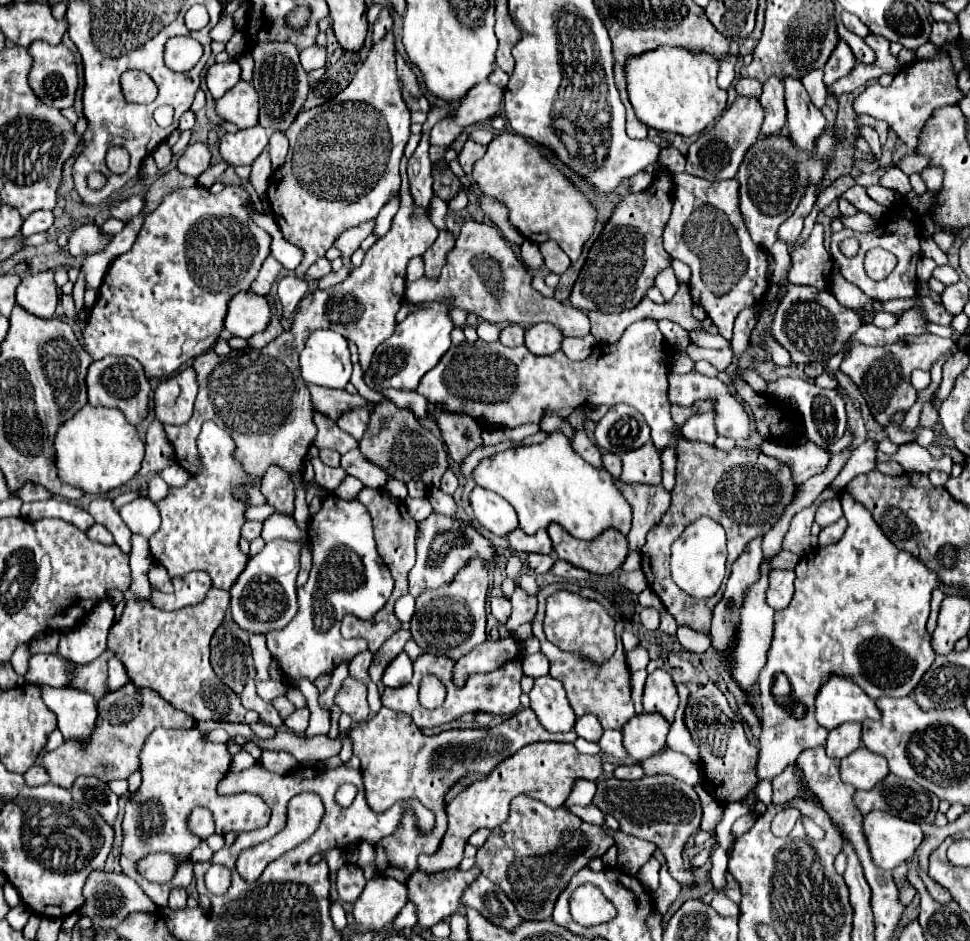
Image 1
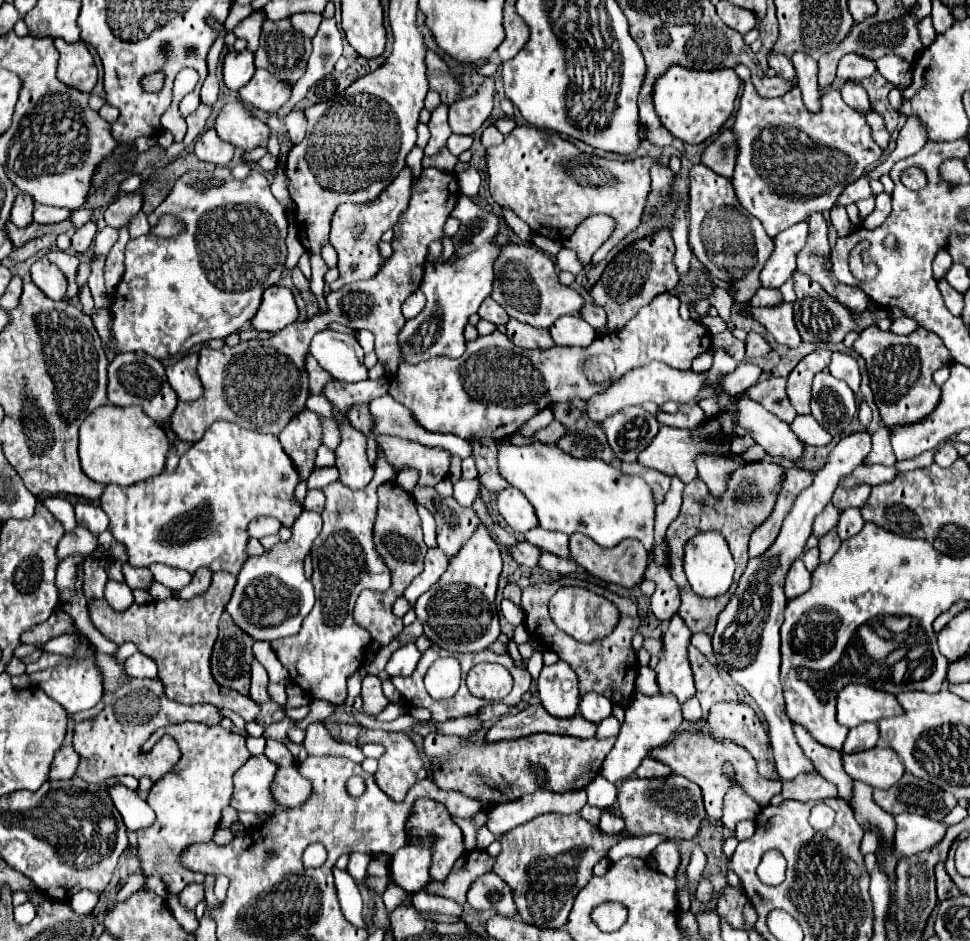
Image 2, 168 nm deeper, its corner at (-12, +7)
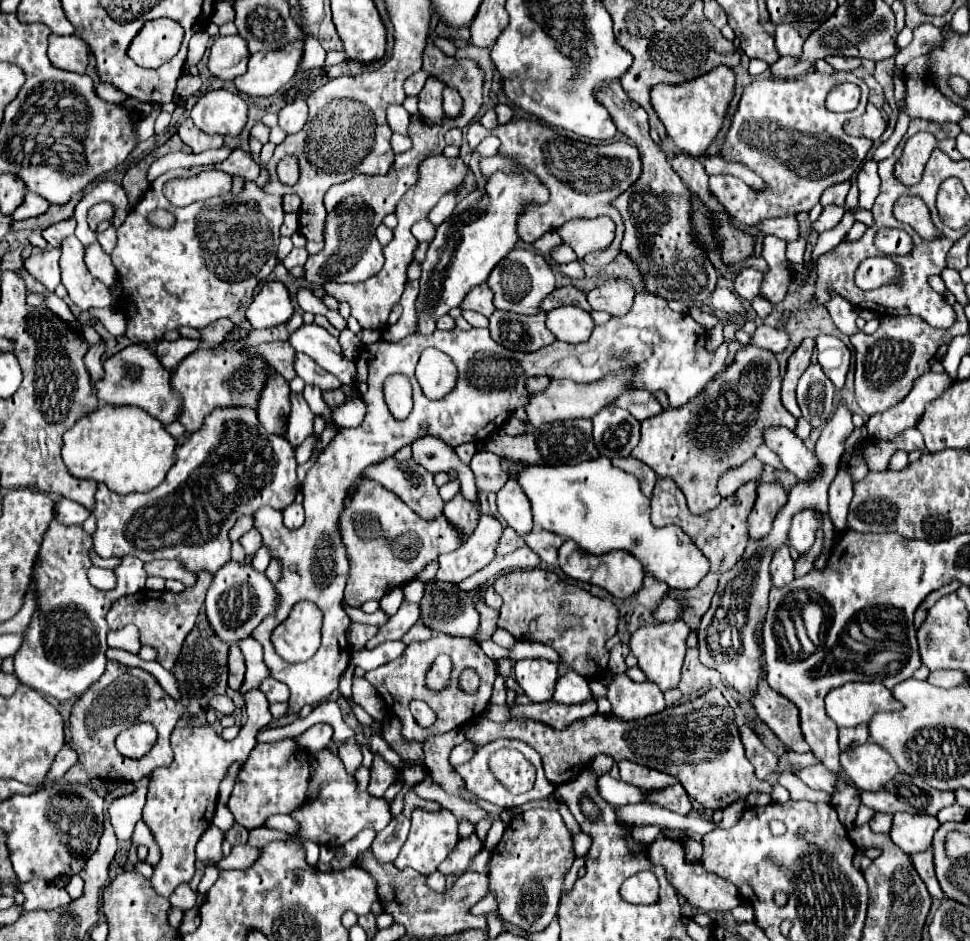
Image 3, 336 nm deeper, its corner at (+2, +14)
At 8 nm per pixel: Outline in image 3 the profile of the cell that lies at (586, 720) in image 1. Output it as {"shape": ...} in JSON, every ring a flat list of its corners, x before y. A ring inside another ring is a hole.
{"shape":[[568,672,558,678,552,700,562,702,562,704,574,704,574,702,584,702,586,698,592,698,592,692,588,688,588,680,576,672]]}

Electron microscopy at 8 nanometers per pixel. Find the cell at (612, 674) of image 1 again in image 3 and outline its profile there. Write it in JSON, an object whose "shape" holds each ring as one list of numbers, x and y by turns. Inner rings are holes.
{"shape":[[514,570,502,574,494,582,496,592,502,596,504,604,496,626,508,630,514,640,528,640,548,644,560,652,562,664,560,674,578,672,586,678,598,676,608,664,606,642,616,634,618,610,610,600,594,598,580,586,568,584,558,574,548,570]]}

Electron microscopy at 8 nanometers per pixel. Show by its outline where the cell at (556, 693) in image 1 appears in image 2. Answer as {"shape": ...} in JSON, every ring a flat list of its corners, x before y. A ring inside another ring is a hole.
{"shape":[[558,661,556,665,544,667,536,681,536,687,538,697,550,715,568,719,578,713,580,705,578,677,568,667,568,663]]}

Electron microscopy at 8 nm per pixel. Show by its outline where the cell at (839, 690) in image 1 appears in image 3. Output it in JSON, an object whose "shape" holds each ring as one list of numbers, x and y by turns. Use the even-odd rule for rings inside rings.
{"shape":[[848,682,826,696,826,712,838,728,868,724,876,712,886,708,902,710,902,704,882,682]]}

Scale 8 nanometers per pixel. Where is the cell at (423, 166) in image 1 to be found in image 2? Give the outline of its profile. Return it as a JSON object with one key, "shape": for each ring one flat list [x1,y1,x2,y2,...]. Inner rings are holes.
{"shape":[[438,105,432,111,432,119,430,119,428,127,430,127,432,137,430,137,430,141,428,141,426,149,424,149,424,155,432,157,446,145,446,139,452,135,450,125,448,125,448,107,446,105]]}

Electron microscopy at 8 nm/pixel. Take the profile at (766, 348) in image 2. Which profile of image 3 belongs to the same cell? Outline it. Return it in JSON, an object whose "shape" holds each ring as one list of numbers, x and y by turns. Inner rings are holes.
{"shape":[[758,326,754,336,752,336,752,344,758,346,758,348,766,348,774,354,786,350,790,342,790,336,786,330,780,330,780,328,772,328,772,326]]}

